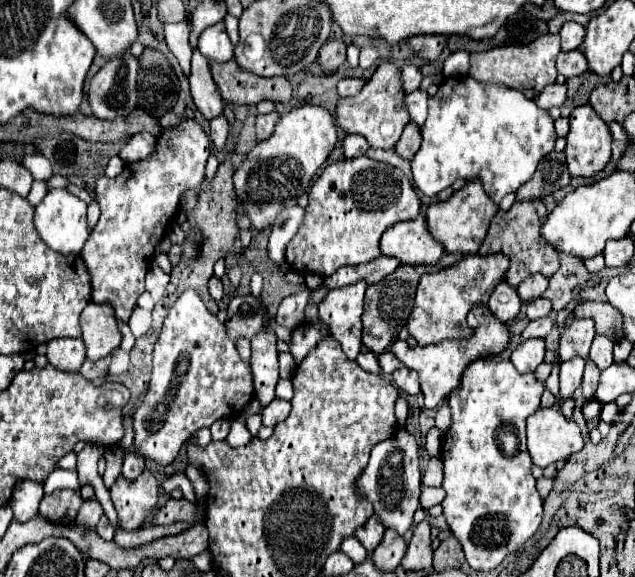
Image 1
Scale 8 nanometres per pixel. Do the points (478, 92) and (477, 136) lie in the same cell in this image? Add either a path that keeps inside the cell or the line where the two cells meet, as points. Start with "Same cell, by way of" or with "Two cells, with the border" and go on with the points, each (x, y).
Same cell, by way of (482, 113), (484, 142)

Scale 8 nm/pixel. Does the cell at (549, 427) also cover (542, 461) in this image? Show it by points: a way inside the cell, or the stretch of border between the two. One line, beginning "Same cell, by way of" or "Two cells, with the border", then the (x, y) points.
Same cell, by way of (549, 445)

